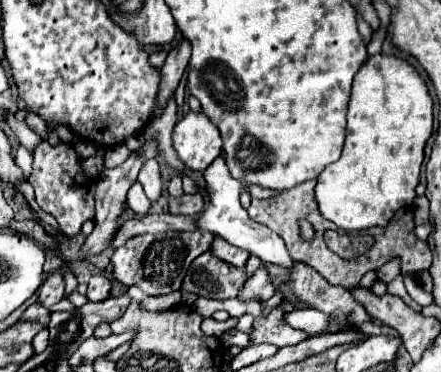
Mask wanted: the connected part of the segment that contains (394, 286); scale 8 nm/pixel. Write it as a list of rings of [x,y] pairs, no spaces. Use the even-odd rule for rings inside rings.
[[[398,275],[394,281],[390,281],[390,283],[388,283],[388,293],[390,293],[390,295],[400,297],[400,299],[402,299],[408,307],[412,307],[414,311],[420,311],[420,309],[422,309],[422,307],[420,307],[418,303],[414,303],[414,301],[410,299],[410,295],[406,293],[406,287],[404,287],[404,281],[402,281],[402,277],[400,277],[400,275]]]

